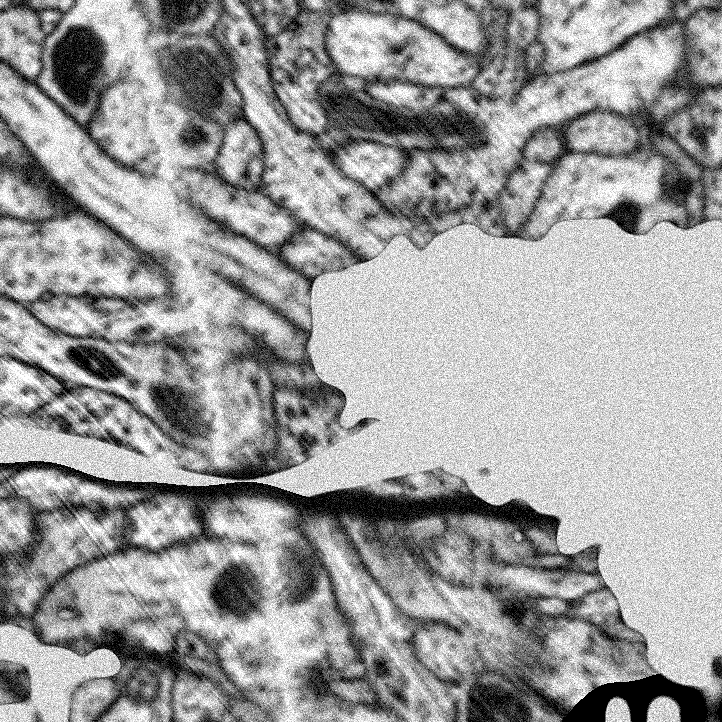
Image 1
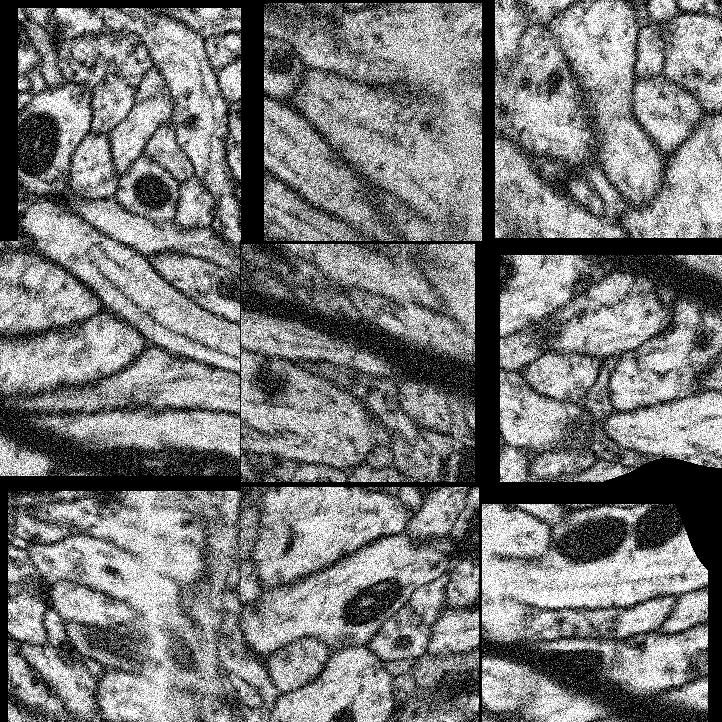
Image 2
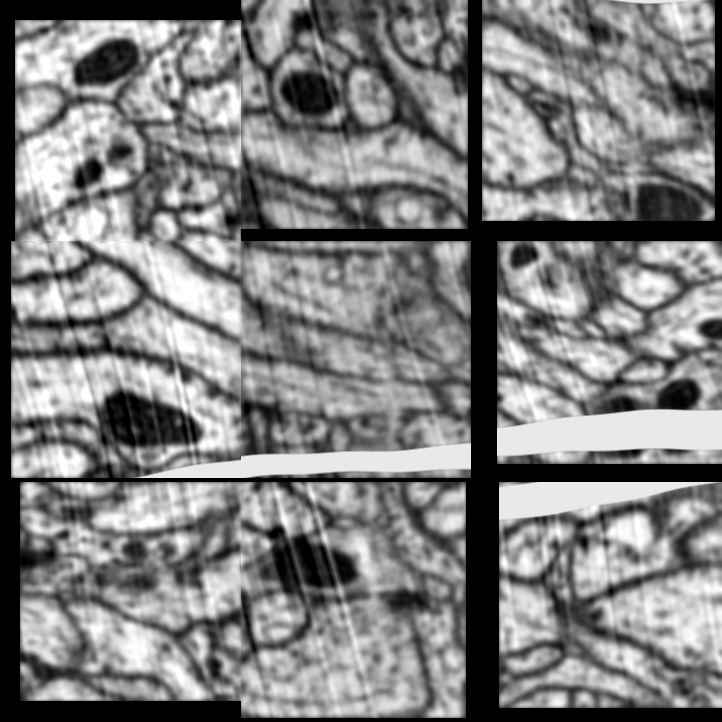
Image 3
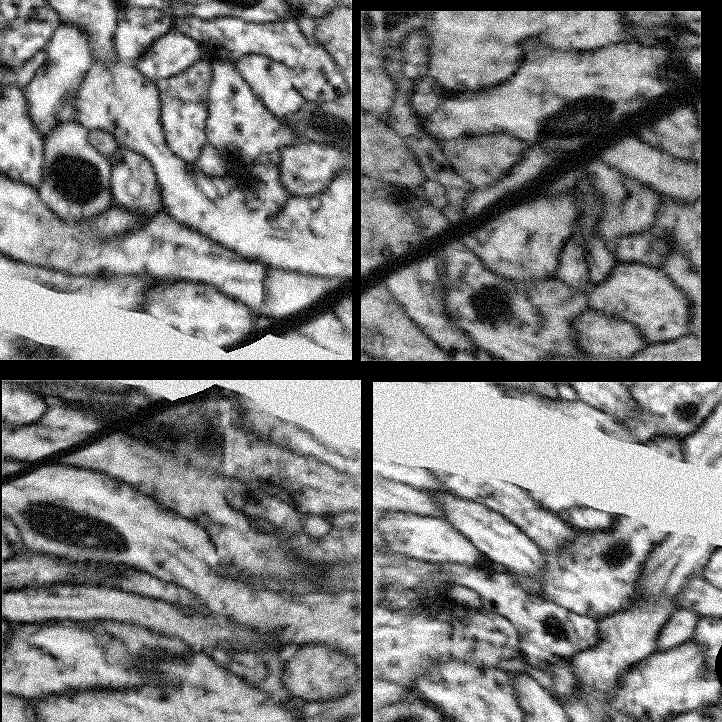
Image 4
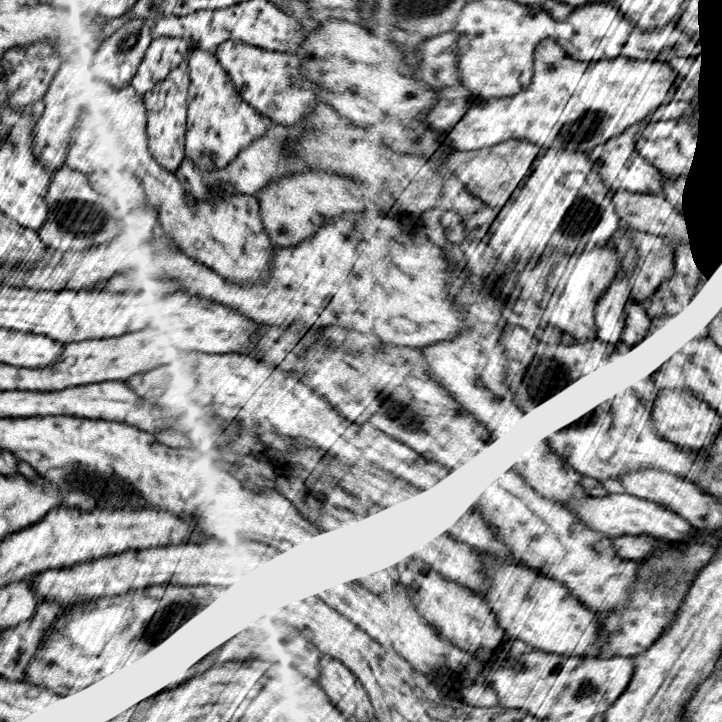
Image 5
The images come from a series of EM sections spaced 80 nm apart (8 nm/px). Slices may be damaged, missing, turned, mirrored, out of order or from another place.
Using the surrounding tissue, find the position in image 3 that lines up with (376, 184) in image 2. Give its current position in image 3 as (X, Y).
(320, 333)

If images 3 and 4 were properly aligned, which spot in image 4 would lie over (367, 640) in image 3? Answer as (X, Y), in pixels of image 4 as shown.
(365, 219)

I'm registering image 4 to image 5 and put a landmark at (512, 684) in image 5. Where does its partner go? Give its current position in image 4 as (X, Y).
(496, 594)

